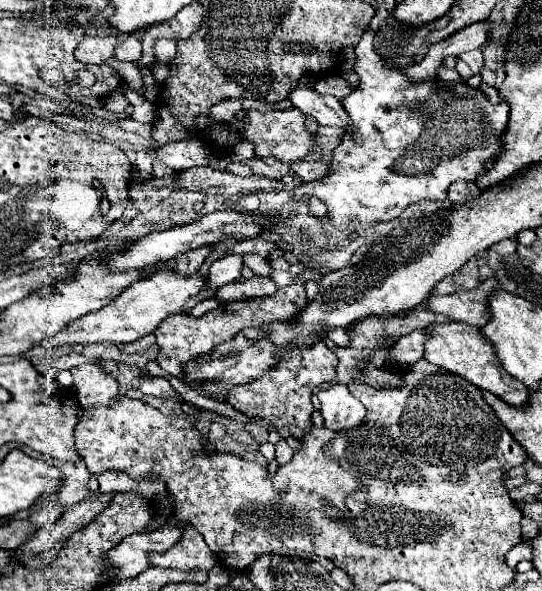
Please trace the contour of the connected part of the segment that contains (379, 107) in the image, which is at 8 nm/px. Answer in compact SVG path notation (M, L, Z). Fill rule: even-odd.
M371 33L361 37L355 53L357 61L353 71L359 75L359 85L341 101L353 129L347 131L347 135L341 139L341 145L337 145L333 151L331 175L307 185L303 183L293 191L295 197L315 195L325 201L333 227L341 231L355 225L355 221L363 227L387 223L399 217L411 203L421 199L445 199L447 187L457 179L477 179L485 173L485 163L493 161L503 151L501 139L509 123L509 105L503 101L493 105L481 89L469 87L463 81L455 83L455 87L441 87L435 81L411 83L397 69L385 67L383 59L373 51ZM415 103L421 103L423 109L417 109Z

